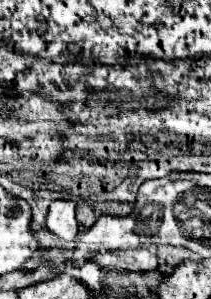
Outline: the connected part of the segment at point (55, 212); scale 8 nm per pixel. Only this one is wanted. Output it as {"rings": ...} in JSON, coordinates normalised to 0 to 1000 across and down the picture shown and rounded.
{"rings":[[[251,669],[223,716],[223,763],[299,803],[355,803],[365,736],[355,736],[355,676],[336,669]]]}

